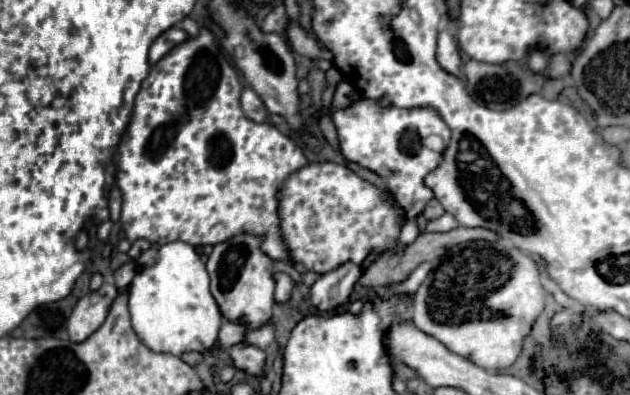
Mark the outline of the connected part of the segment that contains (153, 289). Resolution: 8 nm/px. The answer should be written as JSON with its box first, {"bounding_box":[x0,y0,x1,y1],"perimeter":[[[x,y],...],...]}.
{"bounding_box":[128,241,222,357],"perimeter":[[[184,241],[166,243],[160,247],[158,261],[136,273],[130,283],[128,308],[140,341],[154,353],[170,353],[176,357],[186,351],[206,351],[212,347],[222,325],[218,305],[210,295],[206,265],[194,247]]]}

